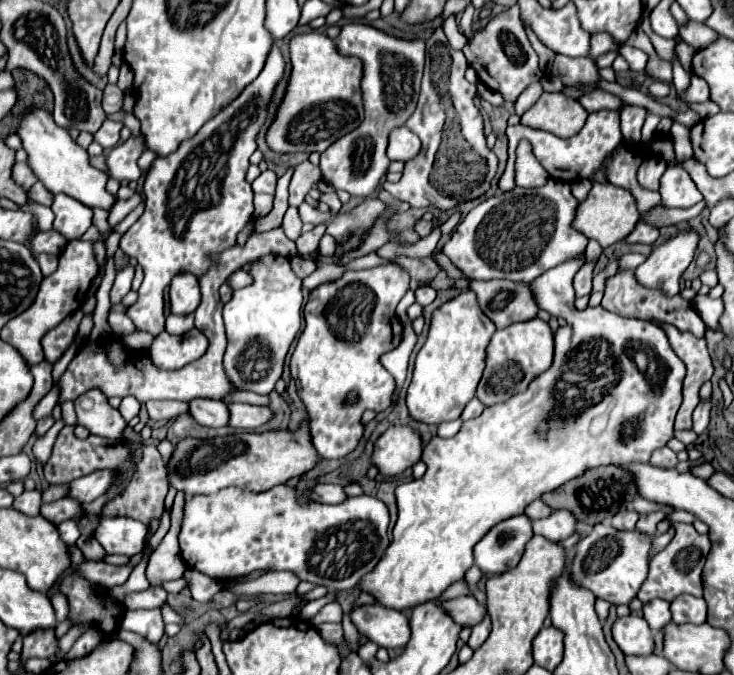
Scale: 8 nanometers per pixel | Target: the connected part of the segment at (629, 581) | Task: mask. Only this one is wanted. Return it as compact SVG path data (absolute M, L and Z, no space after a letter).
M608 523L594 525L590 535L580 539L574 559L572 559L572 579L574 583L590 589L596 597L606 599L614 605L630 603L636 597L638 589L648 577L650 565L650 551L652 551L652 537L634 531L618 531Z

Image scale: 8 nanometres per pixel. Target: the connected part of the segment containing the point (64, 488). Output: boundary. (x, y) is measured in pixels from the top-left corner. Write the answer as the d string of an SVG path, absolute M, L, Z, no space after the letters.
M68 483L66 485L50 485L46 491L42 491L44 503L52 503L56 499L62 499L68 495Z

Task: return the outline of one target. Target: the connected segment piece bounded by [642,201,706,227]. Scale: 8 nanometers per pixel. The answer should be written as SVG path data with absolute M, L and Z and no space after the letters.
M700 201L698 205L694 205L690 209L662 209L662 207L658 207L658 209L652 209L648 215L644 215L642 219L656 227L666 227L666 225L676 225L680 221L688 221L688 219L700 215L704 207L706 207L706 201Z

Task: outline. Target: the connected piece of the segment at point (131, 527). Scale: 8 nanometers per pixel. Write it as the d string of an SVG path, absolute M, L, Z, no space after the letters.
M100 515L94 539L106 549L108 555L134 557L142 553L148 527L132 517L104 517Z

